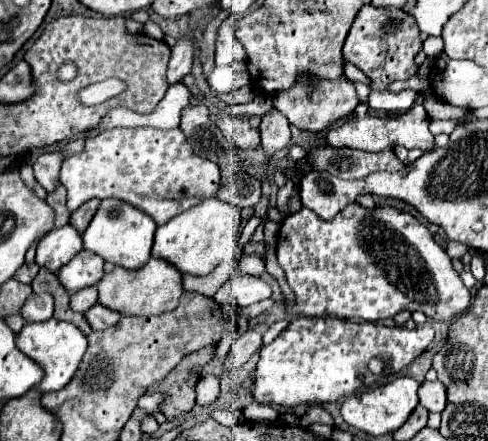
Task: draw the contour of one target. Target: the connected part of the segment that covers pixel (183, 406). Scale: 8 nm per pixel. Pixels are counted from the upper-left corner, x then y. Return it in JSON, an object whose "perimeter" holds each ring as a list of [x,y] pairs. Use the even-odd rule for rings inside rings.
{"perimeter":[[[205,346],[197,352],[187,354],[163,380],[147,388],[147,394],[163,392],[161,410],[167,420],[189,412],[195,404],[195,384],[203,366],[213,358],[217,346]]]}

